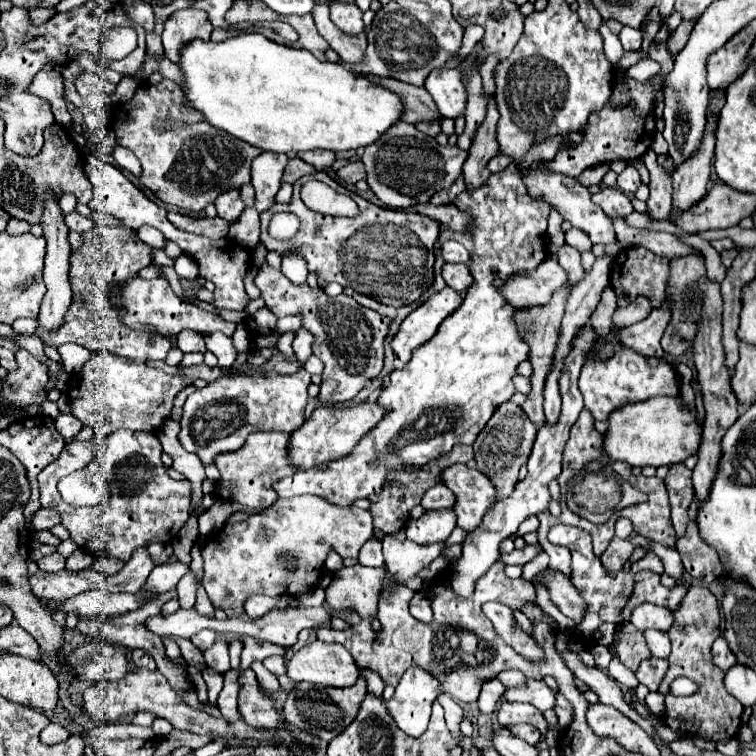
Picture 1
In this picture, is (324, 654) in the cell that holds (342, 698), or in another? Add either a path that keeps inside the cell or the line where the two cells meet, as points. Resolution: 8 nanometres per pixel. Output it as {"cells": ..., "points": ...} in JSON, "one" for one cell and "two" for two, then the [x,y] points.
{"cells":"two","points":[[296,682],[314,683],[316,686],[322,688],[345,688],[352,687],[357,682],[357,679],[360,676]]}

